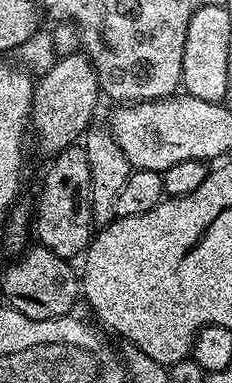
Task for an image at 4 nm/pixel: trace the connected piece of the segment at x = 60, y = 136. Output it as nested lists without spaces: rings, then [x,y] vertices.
[[[84,54],[60,57],[36,81],[33,89],[32,131],[37,131],[37,144],[45,152],[58,154],[76,145],[94,123],[93,111],[97,108],[99,85],[97,71]]]

